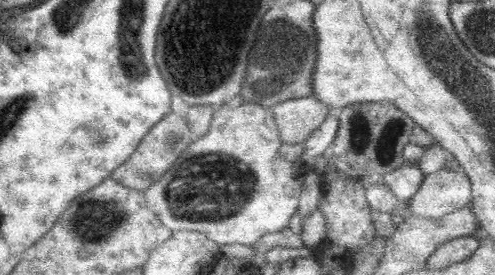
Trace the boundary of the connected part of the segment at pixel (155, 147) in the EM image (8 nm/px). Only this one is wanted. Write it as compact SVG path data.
M172 111L162 120L157 121L153 128L142 139L141 144L131 158L119 166L113 172L113 178L119 180L119 184L137 191L146 191L151 188L155 182L159 182L163 178L163 174L169 170L177 162L177 158L185 153L189 148L189 144L195 138L191 132L191 127L187 124L187 120L182 116L173 114Z

